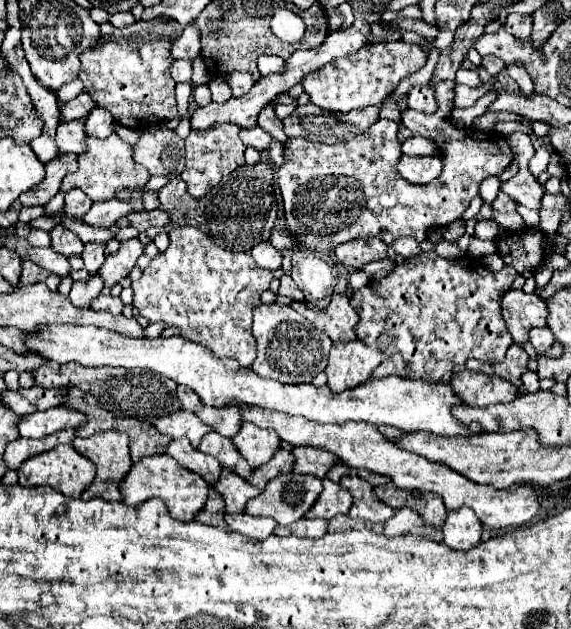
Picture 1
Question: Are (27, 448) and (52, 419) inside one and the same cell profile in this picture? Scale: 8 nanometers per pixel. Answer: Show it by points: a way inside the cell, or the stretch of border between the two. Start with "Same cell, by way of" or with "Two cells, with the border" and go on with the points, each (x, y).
Two cells, with the border (19, 436), (25, 438), (42, 438), (50, 435), (55, 435), (58, 431), (64, 429), (75, 428)

